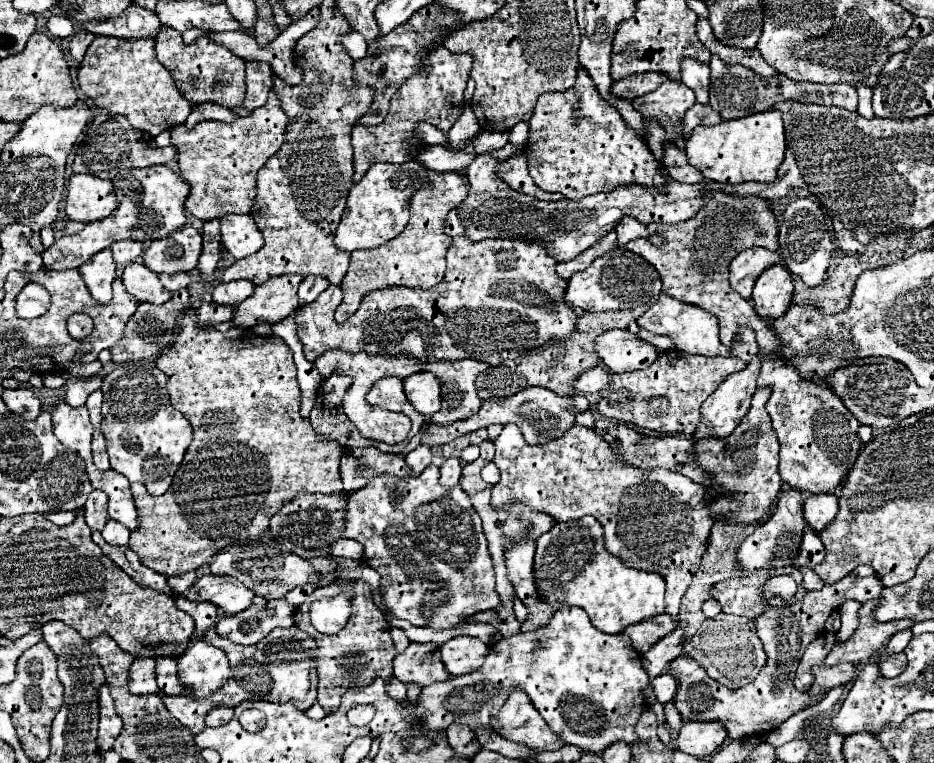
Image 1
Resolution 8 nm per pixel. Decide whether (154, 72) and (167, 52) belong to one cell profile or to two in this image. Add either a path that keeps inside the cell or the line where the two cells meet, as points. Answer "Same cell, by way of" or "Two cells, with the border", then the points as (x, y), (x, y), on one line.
Two cells, with the border (153, 38), (158, 61), (170, 72), (176, 84), (176, 89), (185, 97), (185, 100), (190, 102), (193, 108)

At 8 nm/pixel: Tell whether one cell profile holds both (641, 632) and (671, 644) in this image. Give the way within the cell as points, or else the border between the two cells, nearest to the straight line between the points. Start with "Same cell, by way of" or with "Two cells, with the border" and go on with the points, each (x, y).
Two cells, with the border (641, 654), (647, 653), (658, 641), (660, 641), (660, 639), (663, 639), (664, 637), (666, 637), (666, 635), (673, 633), (678, 628)

